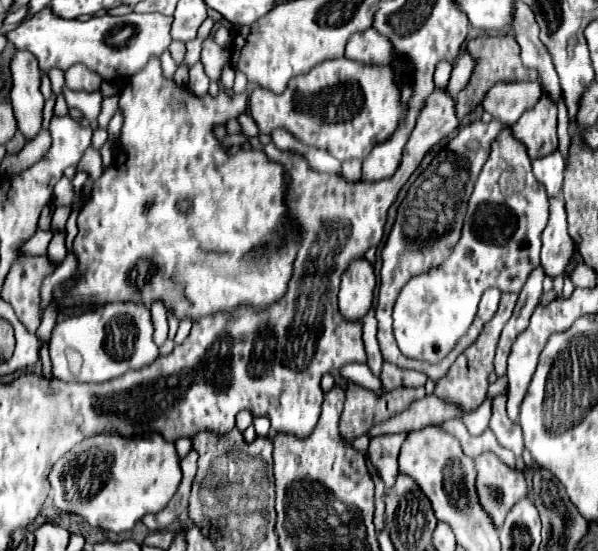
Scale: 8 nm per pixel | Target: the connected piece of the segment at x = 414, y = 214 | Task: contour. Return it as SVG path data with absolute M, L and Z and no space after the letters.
M495 118L489 124L479 120L479 122L459 130L459 134L455 138L451 138L449 144L445 144L437 152L433 162L411 184L405 200L399 206L397 220L393 224L393 230L385 242L385 246L383 246L383 252L381 252L383 268L381 268L381 286L379 286L379 304L377 304L377 320L379 320L377 340L379 340L381 354L387 362L391 362L399 368L423 372L433 382L439 382L439 378L443 378L447 374L447 370L455 362L455 358L477 340L483 326L496 313L502 293L496 288L485 291L469 332L457 342L453 352L447 354L447 358L435 366L411 360L411 358L403 356L401 350L397 348L397 342L393 338L393 328L391 328L393 302L397 300L397 294L401 292L405 282L409 282L409 278L413 274L423 274L425 270L437 268L439 258L447 258L453 252L457 238L461 236L461 226L463 226L463 218L465 218L465 202L469 202L469 194L473 192L473 182L477 182L477 174L481 174L481 166L485 164L485 158L489 158L489 146L491 146L493 138L497 138L497 134L501 132L501 126L505 126L505 124L501 124Z

